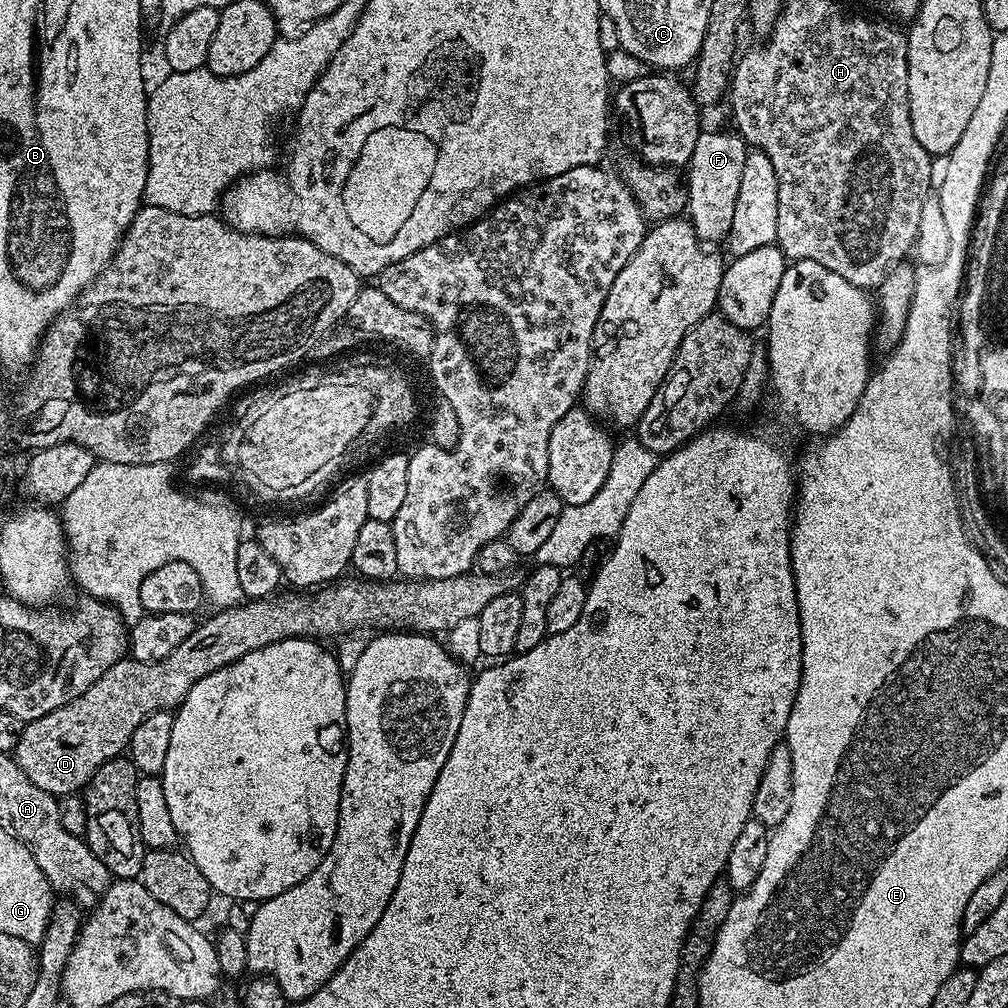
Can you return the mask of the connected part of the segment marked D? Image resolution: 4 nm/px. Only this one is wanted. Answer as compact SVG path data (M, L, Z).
M471 571L464 576L442 578L441 580L421 580L419 582L407 578L393 578L387 582L365 580L363 578L341 579L327 586L320 586L311 594L292 594L296 596L273 595L263 600L248 600L235 604L232 608L221 608L213 611L209 620L201 619L196 629L166 658L138 662L125 658L114 662L90 690L78 694L66 706L58 706L58 710L50 710L50 714L42 714L42 718L34 718L25 723L22 738L18 738L18 746L14 753L16 765L46 794L63 798L79 793L88 785L88 780L101 768L107 760L121 755L127 749L130 738L138 726L150 714L167 712L180 707L180 703L190 694L190 690L206 674L214 674L214 670L222 670L230 662L242 658L242 654L250 654L250 650L258 650L262 646L270 646L279 640L293 638L324 638L320 636L336 636L343 638L355 633L356 628L376 628L372 630L413 630L418 634L446 634L458 622L466 618L480 616L486 605L498 594L513 591L518 580L515 575L487 576L478 571Z

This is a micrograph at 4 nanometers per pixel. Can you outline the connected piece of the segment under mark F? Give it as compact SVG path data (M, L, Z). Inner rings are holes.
M701 131L698 142L694 142L694 154L686 166L686 216L692 221L692 229L701 242L708 240L727 241L730 222L734 222L734 206L738 203L738 185L742 183L742 166L746 162L750 148L744 137L735 131L708 132Z

